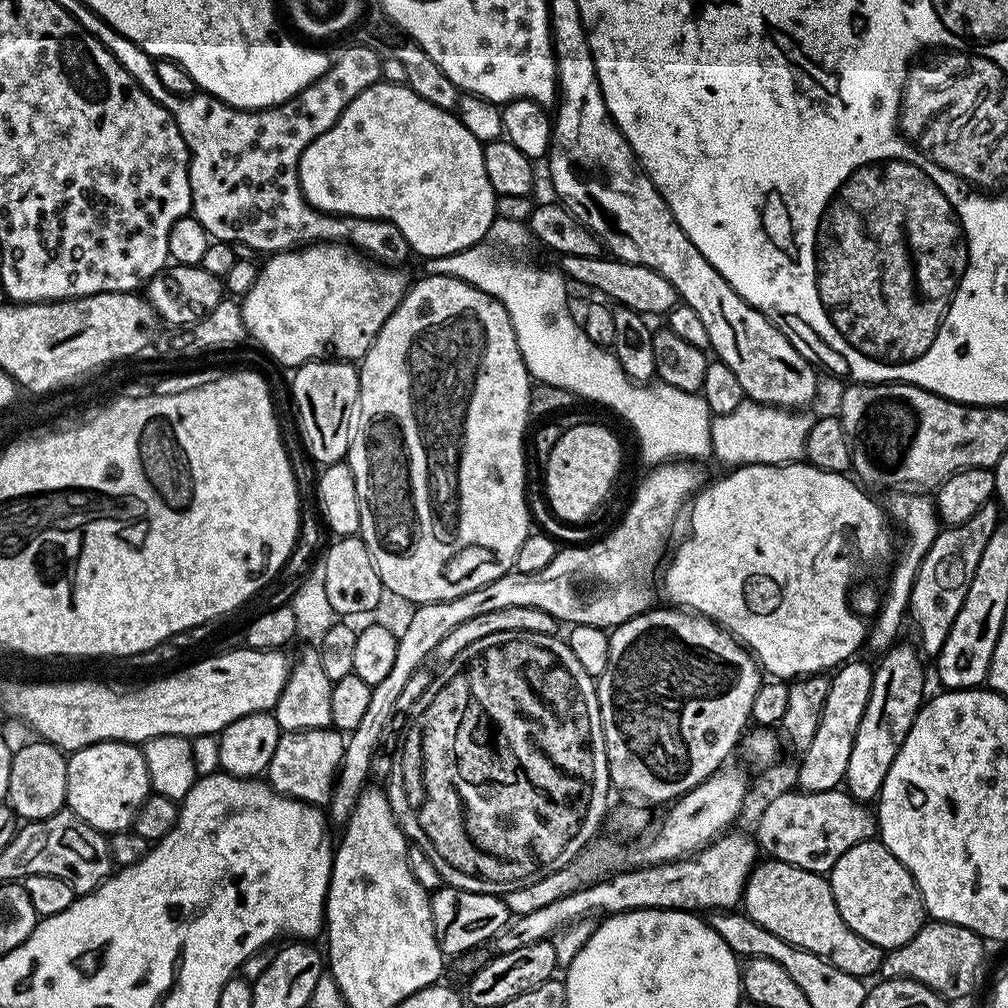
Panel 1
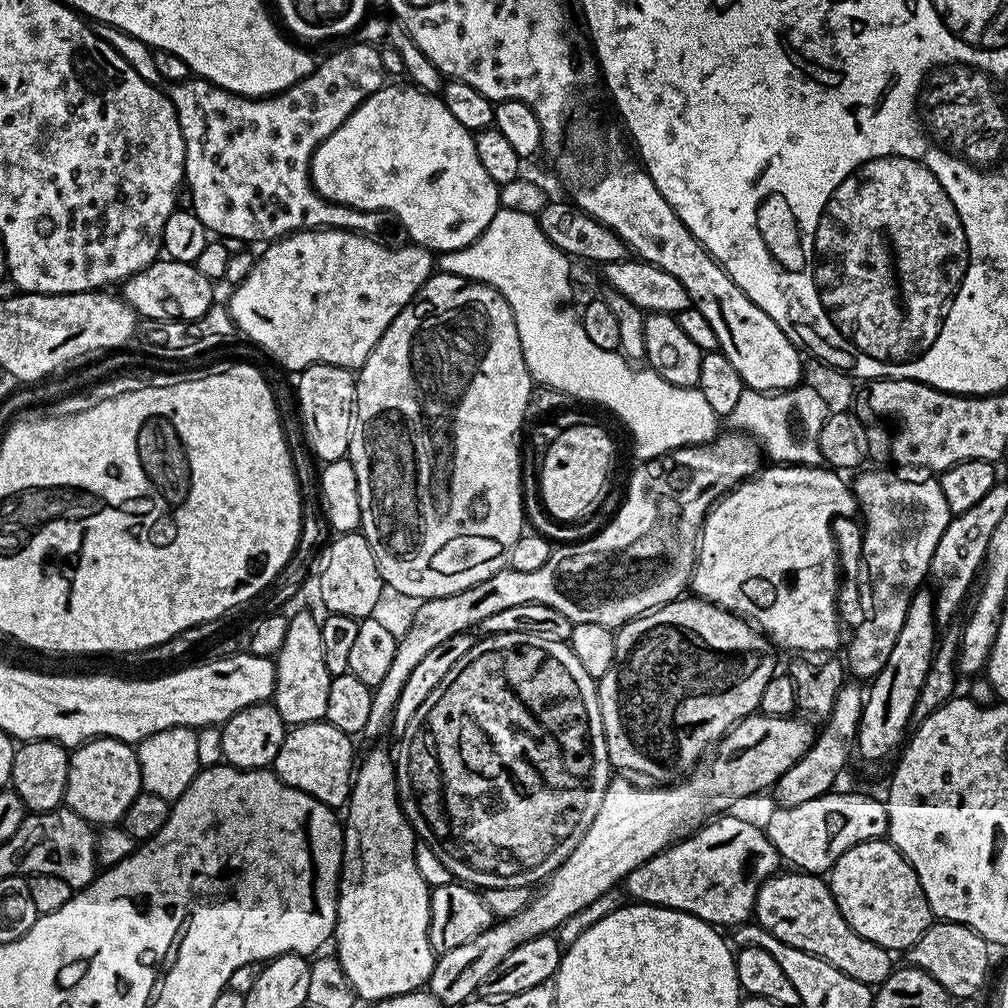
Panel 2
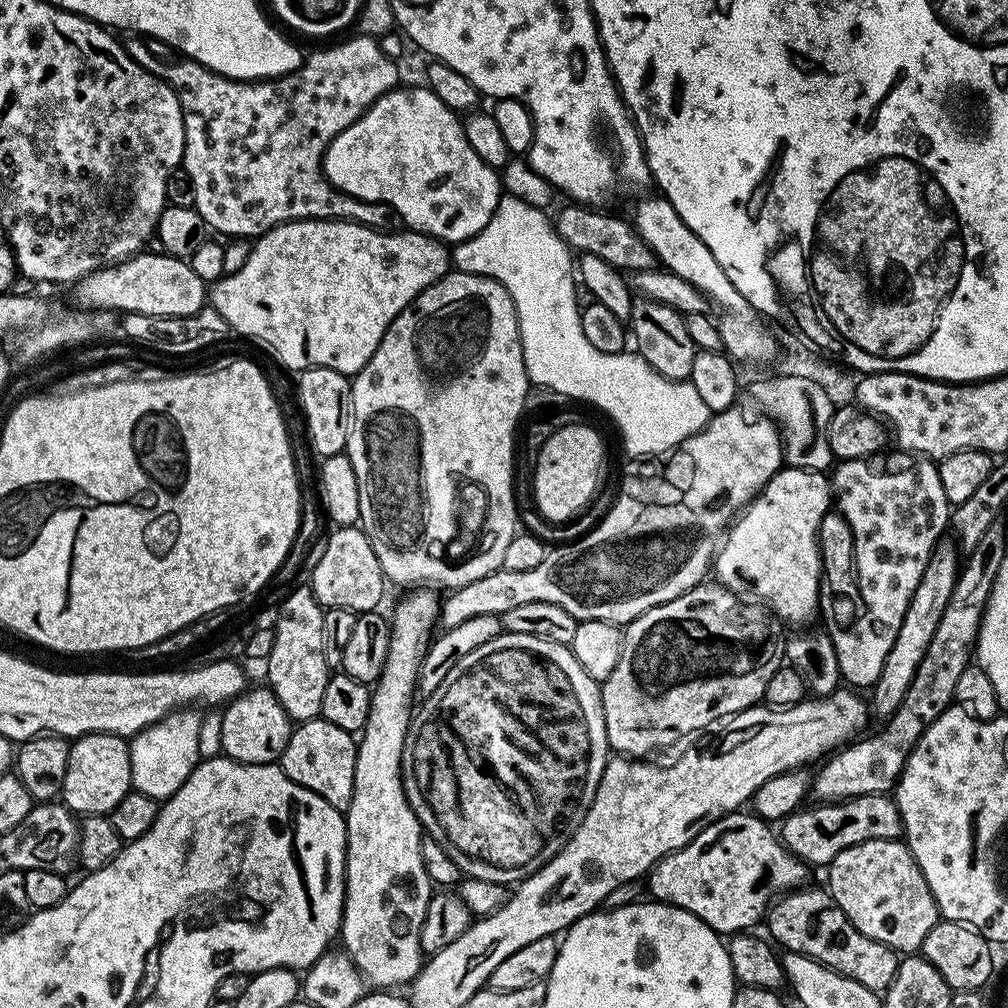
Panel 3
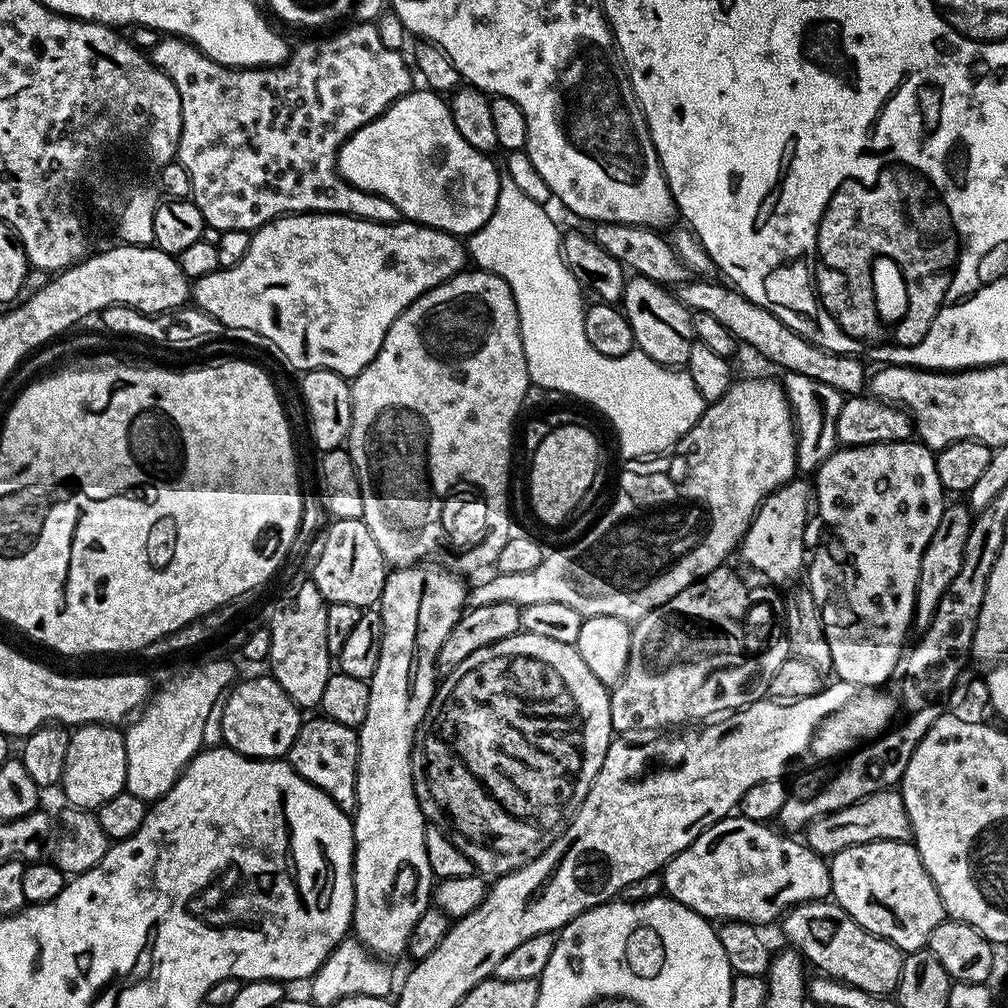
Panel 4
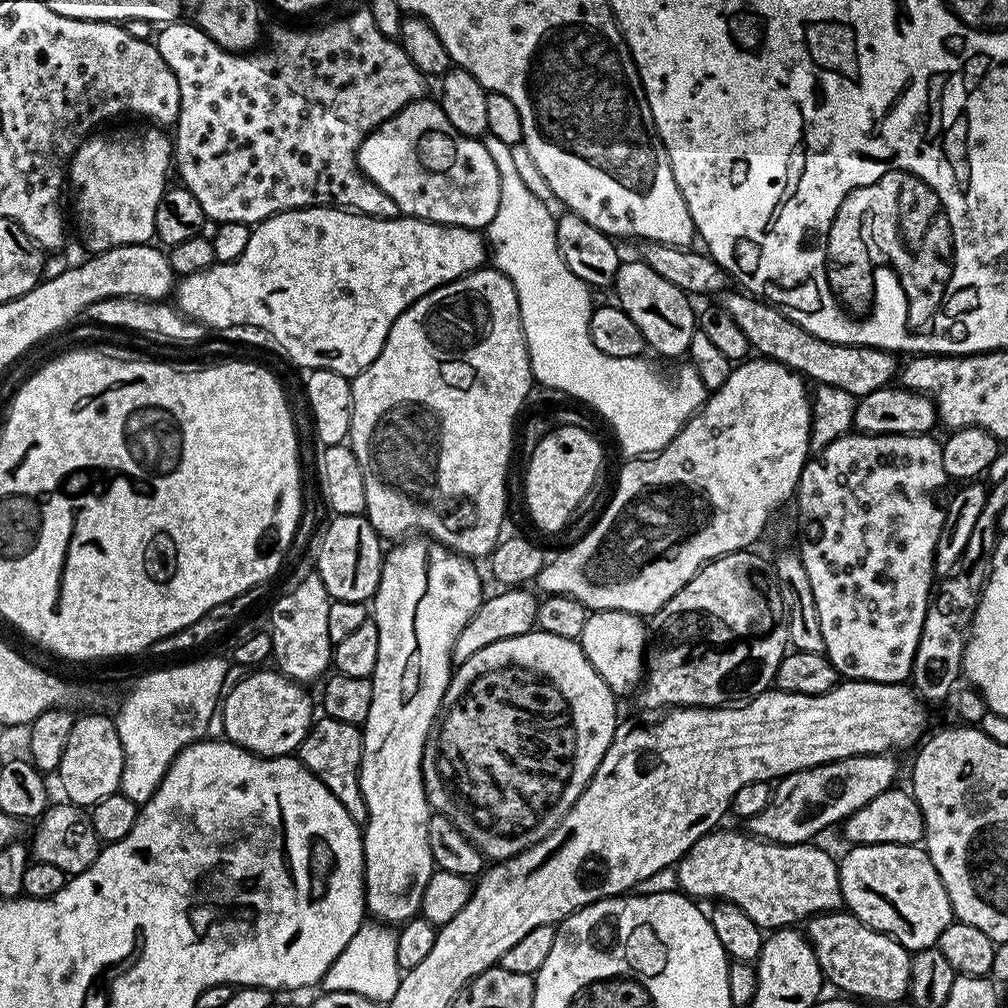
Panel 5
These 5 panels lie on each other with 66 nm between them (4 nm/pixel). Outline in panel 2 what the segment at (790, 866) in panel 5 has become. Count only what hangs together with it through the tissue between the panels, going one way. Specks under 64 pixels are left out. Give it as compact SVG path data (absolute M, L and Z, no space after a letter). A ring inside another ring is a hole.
M720 814L709 819L699 830L677 840L675 844L665 848L654 858L642 862L642 866L635 868L622 881L623 891L637 904L673 908L679 912L697 916L698 919L713 926L749 923L750 917L756 911L758 890L771 876L777 875L782 861L775 846L768 841L767 831L761 825L759 828L758 825L751 824L740 816L728 815L732 814Z

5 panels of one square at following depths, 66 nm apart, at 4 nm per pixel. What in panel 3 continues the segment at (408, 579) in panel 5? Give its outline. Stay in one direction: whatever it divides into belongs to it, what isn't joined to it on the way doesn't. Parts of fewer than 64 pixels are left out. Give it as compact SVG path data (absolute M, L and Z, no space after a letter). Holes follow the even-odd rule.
M428 590L409 591L405 595L408 597L397 606L396 613L390 616L390 650L386 654L379 681L372 688L370 714L356 749L354 798L346 813L348 849L344 863L344 917L338 936L341 941L344 939L343 951L356 963L356 968L364 975L365 981L380 990L395 989L395 984L411 985L420 973L422 922L426 918L430 898L434 895L434 885L422 862L422 842L425 837L406 798L404 780L400 776L408 725L414 715L412 695L417 695L420 664L428 652L429 640L433 635L432 627L438 624L438 617L442 612L441 605L432 601L431 594L433 595Z

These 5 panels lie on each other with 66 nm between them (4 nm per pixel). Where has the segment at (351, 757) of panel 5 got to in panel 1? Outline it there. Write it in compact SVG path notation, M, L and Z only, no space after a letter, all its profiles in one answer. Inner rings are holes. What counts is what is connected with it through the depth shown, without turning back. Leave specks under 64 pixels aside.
M331 726L301 732L281 731L278 746L274 746L274 758L268 763L267 783L279 795L292 796L305 804L327 805L332 798L332 787L336 785L345 743L345 733Z

